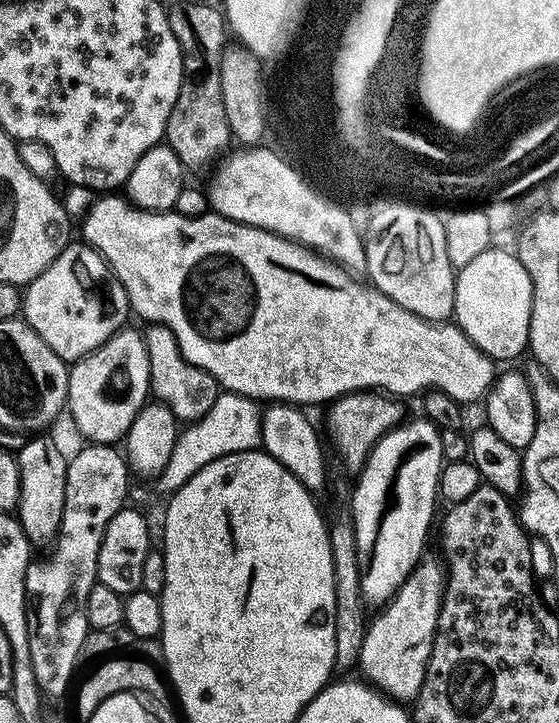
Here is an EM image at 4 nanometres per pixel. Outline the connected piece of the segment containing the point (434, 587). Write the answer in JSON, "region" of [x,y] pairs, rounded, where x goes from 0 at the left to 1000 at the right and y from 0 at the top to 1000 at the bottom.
{"region":[[[753,773],[726,805],[678,845],[682,848],[660,859],[658,876],[648,888],[640,924],[642,928],[651,928],[649,939],[685,961],[689,957],[691,961],[703,963],[708,971],[742,970],[758,942],[773,889],[780,881],[798,791],[789,779],[785,781],[766,773]]]}

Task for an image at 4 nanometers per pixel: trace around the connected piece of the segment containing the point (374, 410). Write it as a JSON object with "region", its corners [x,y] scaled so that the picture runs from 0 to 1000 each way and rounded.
{"region":[[[678,539],[624,542],[585,560],[587,603],[601,618],[605,629],[615,635],[619,646],[630,656],[642,654],[665,625],[665,618],[691,602],[699,592],[708,592],[725,580],[726,571],[714,552],[703,550]]]}

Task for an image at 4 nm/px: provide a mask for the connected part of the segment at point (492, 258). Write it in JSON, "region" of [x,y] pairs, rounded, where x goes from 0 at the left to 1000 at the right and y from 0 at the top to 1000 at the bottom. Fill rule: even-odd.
{"region":[[[880,340],[855,351],[839,367],[814,378],[812,447],[882,499],[916,498],[939,491],[948,456],[952,391],[941,368],[914,347],[900,349]]]}

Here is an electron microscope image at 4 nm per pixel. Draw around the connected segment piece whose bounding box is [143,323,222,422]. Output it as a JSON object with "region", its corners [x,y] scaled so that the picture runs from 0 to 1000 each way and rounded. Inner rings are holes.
{"region":[[[267,447],[256,455],[258,472],[261,473],[261,490],[268,490],[268,538],[270,546],[288,559],[295,559],[317,582],[342,584],[360,581],[383,562],[383,556],[397,541],[394,531],[369,512],[347,506],[318,481],[318,467],[297,451]]]}

